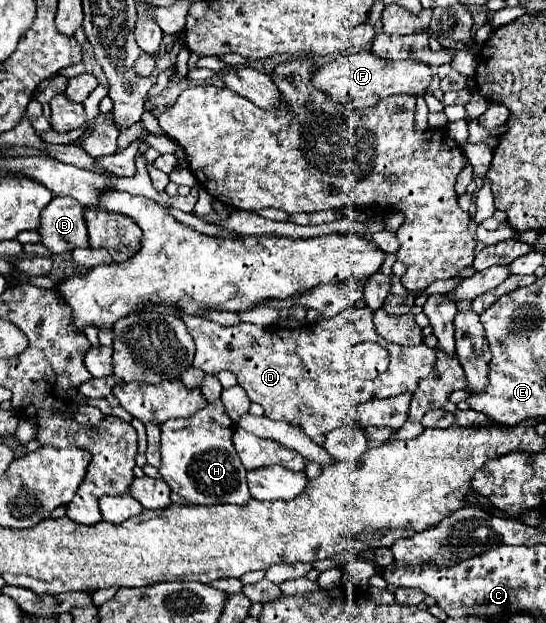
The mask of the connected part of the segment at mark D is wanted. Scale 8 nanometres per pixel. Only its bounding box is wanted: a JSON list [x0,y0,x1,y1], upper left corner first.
[181,306,437,444]

